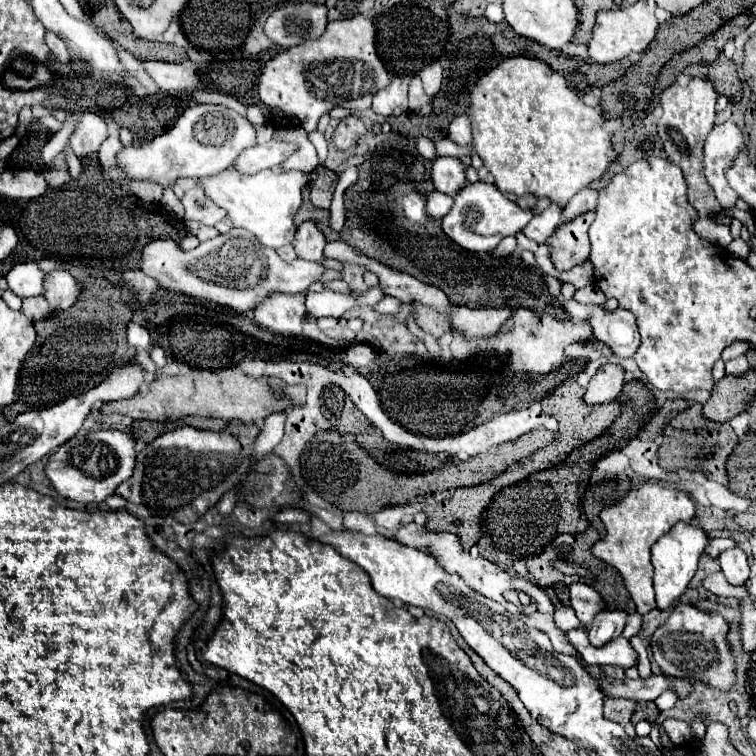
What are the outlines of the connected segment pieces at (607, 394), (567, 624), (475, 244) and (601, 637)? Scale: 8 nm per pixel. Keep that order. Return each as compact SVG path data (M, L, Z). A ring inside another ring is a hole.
M606 364L598 368L598 372L590 378L584 394L586 404L604 404L612 402L624 384L624 370L616 364Z
M558 608L556 612L556 626L562 630L562 632L568 632L568 630L576 630L582 626L582 622L574 616L574 610L572 608Z
M474 182L466 184L460 192L454 194L454 206L442 220L442 230L458 246L468 252L490 252L506 236L516 236L522 228L534 218L534 210L522 210L516 202L508 200L494 184Z
M602 610L588 628L588 640L592 646L600 648L606 642L618 638L626 626L628 614L622 610Z

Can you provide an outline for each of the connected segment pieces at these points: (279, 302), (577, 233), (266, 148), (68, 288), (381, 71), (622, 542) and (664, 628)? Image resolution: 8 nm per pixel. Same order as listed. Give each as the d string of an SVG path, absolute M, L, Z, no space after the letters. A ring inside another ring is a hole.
M270 292L254 306L254 318L260 326L286 336L296 336L302 332L304 314L304 294Z
M584 212L570 222L560 224L554 230L554 236L546 240L546 246L550 248L550 260L558 272L572 270L574 266L586 262L590 258L590 240L588 240L588 228L594 222L596 212Z
M270 140L262 146L246 148L228 170L236 170L240 174L256 174L260 170L278 166L286 156L290 156L290 152L294 152L294 148L290 148L290 144Z
M52 270L44 278L44 292L42 298L50 304L50 312L64 312L68 310L80 292L80 286L76 284L74 276L66 270Z
M358 14L328 22L320 38L306 40L268 60L258 80L258 94L266 106L280 108L286 116L298 118L306 132L314 132L320 116L336 106L354 112L368 110L372 96L388 82L388 72L376 54L374 26L366 16Z
M642 482L632 484L624 498L616 504L606 506L600 512L600 520L606 528L606 534L592 546L594 558L610 564L616 568L630 592L638 614L646 614L656 608L654 602L654 588L652 588L652 562L650 562L650 548L652 544L670 532L670 528L678 522L692 524L696 518L696 508L690 492L664 486L660 482Z
M676 604L668 620L662 626L658 626L658 630L652 634L650 646L656 664L662 668L666 676L698 680L710 688L728 692L736 684L736 660L726 640L728 632L730 624L718 612L700 610L692 604Z

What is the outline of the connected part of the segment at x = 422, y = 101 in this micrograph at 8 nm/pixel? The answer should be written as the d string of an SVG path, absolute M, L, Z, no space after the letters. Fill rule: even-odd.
M414 76L414 78L412 78L408 96L410 96L410 110L412 110L412 112L422 114L422 116L424 116L424 114L430 114L432 98L430 98L430 96L426 96L426 92L422 90L422 82L420 82L420 78L418 78L418 76Z

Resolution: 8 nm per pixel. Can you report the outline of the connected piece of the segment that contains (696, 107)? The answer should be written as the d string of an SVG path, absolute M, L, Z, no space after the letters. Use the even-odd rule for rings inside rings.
M692 78L686 86L680 84L672 84L666 88L666 102L660 102L664 114L658 122L658 136L664 144L664 150L668 154L668 160L676 166L680 166L684 180L688 184L688 202L696 208L696 212L700 212L700 216L714 216L716 212L722 212L714 190L706 184L704 178L704 164L702 164L702 142L706 138L706 134L712 130L714 126L714 118L716 118L716 90L710 84L710 80L704 78Z

